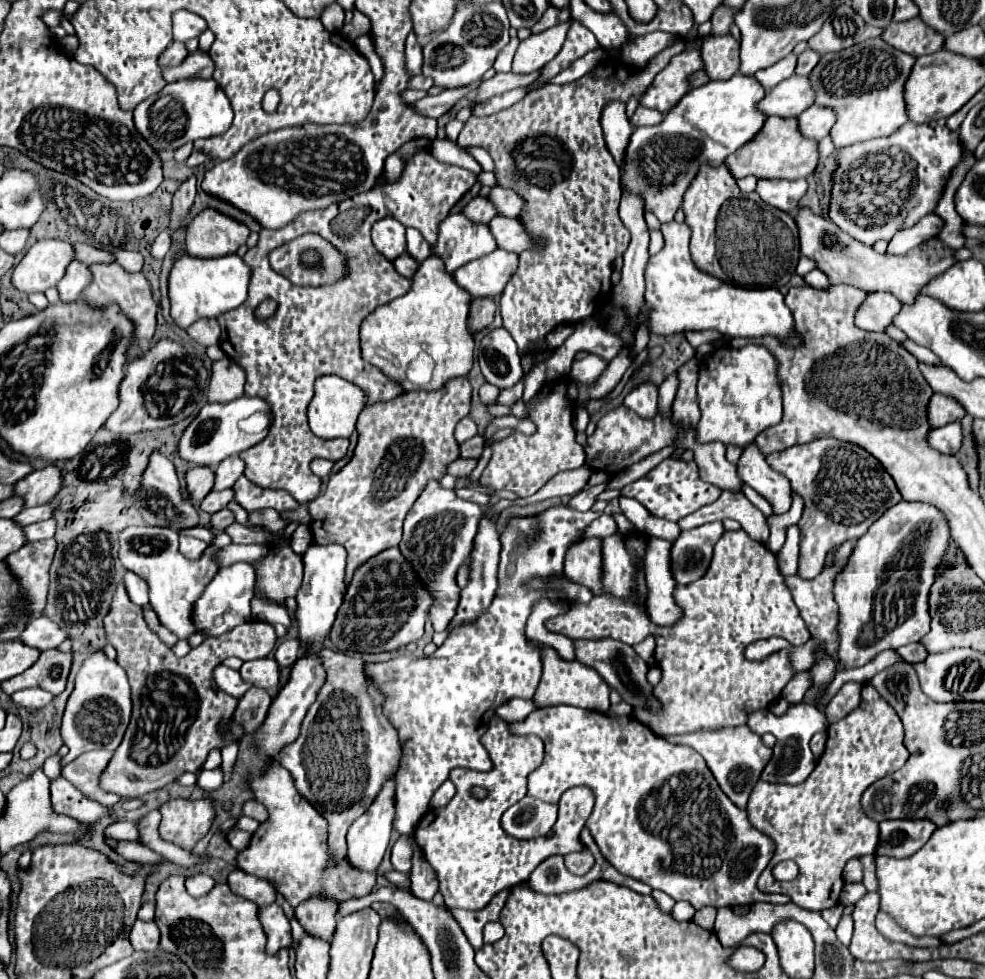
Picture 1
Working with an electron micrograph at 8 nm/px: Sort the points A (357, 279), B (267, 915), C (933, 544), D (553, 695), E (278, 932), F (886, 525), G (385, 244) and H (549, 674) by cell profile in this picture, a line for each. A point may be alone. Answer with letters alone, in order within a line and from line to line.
A
B E
C F
D H
G

